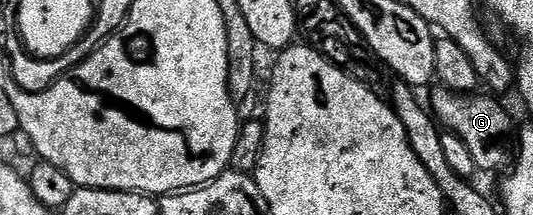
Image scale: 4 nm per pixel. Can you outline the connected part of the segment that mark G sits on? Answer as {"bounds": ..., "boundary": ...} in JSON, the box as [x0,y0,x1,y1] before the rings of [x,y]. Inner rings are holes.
{"bounds":[429,87,515,175],"boundary":[[[438,87],[430,97],[429,108],[443,130],[455,133],[460,139],[464,139],[464,145],[468,147],[468,151],[472,151],[472,159],[476,159],[478,168],[483,174],[486,172],[502,175],[512,165],[512,149],[511,146],[510,149],[506,146],[506,136],[510,132],[511,134],[515,132],[514,125],[510,122],[509,111],[498,102],[501,100],[497,96],[478,96]]]}

